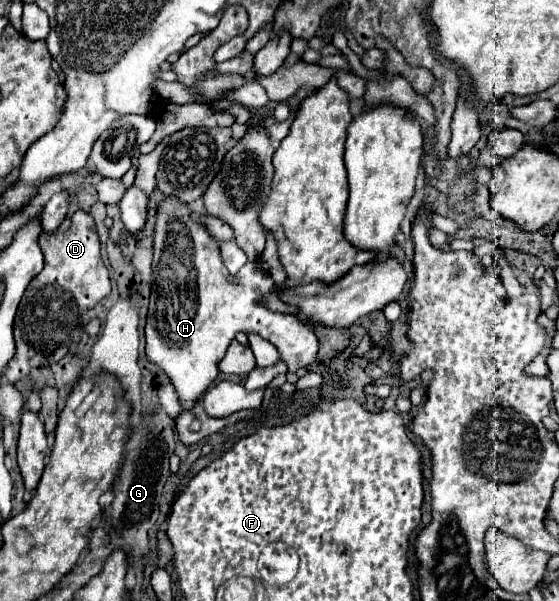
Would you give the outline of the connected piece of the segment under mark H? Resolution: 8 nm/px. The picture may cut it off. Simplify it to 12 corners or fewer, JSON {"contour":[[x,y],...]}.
{"contour":[[166,198],[156,216],[146,358],[194,408],[236,332],[288,372],[316,334],[270,312],[257,262],[218,242]]}

